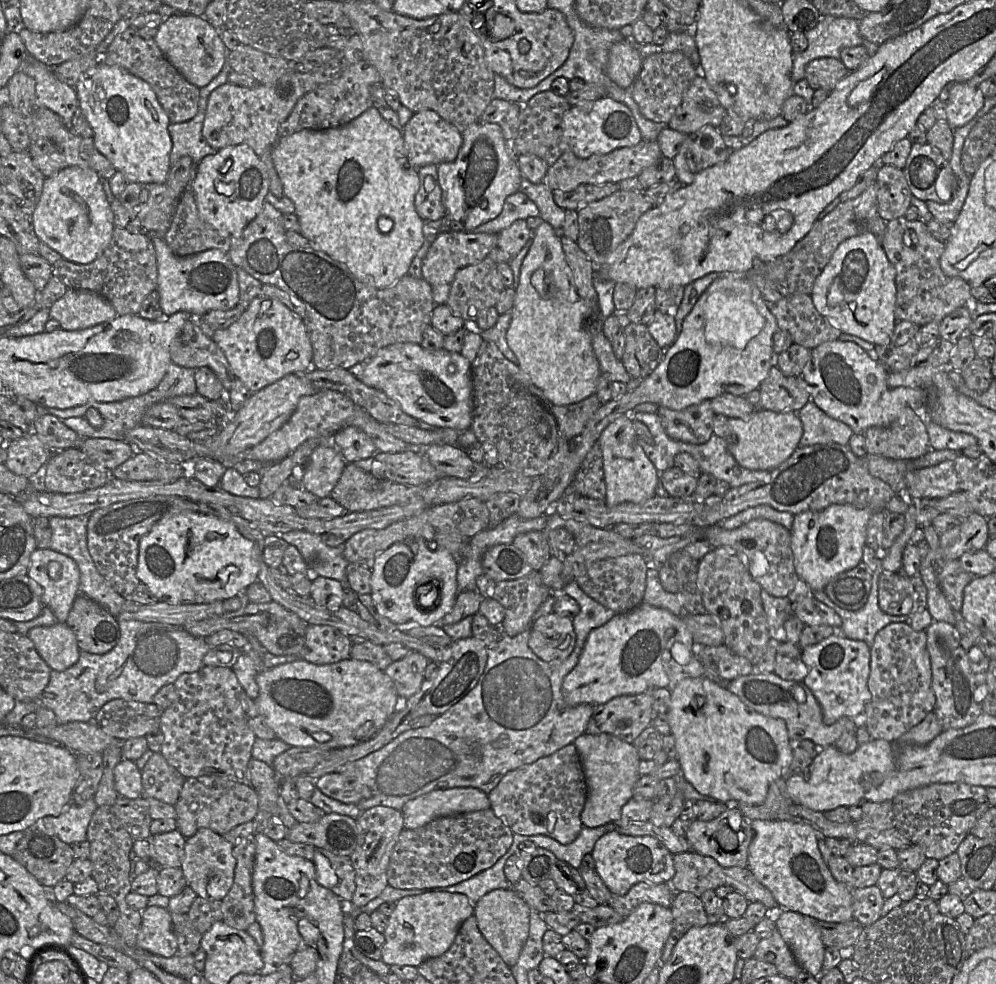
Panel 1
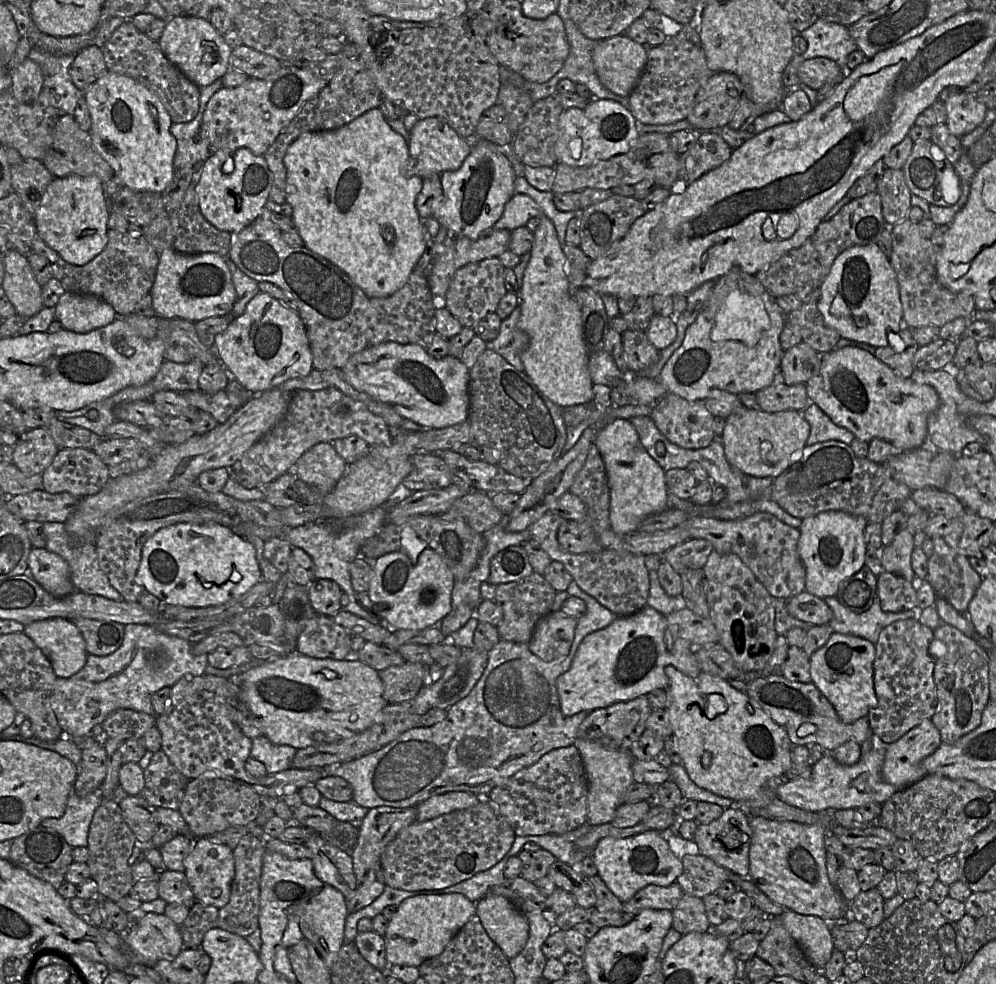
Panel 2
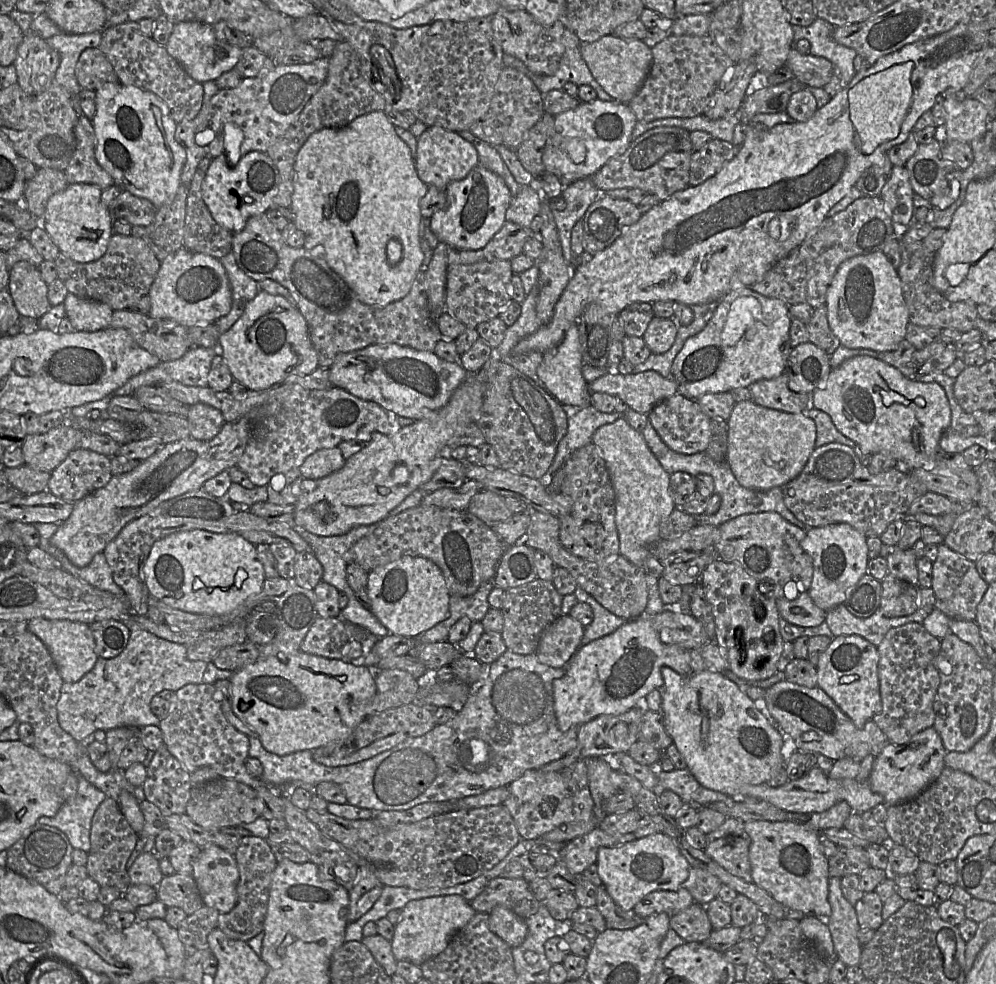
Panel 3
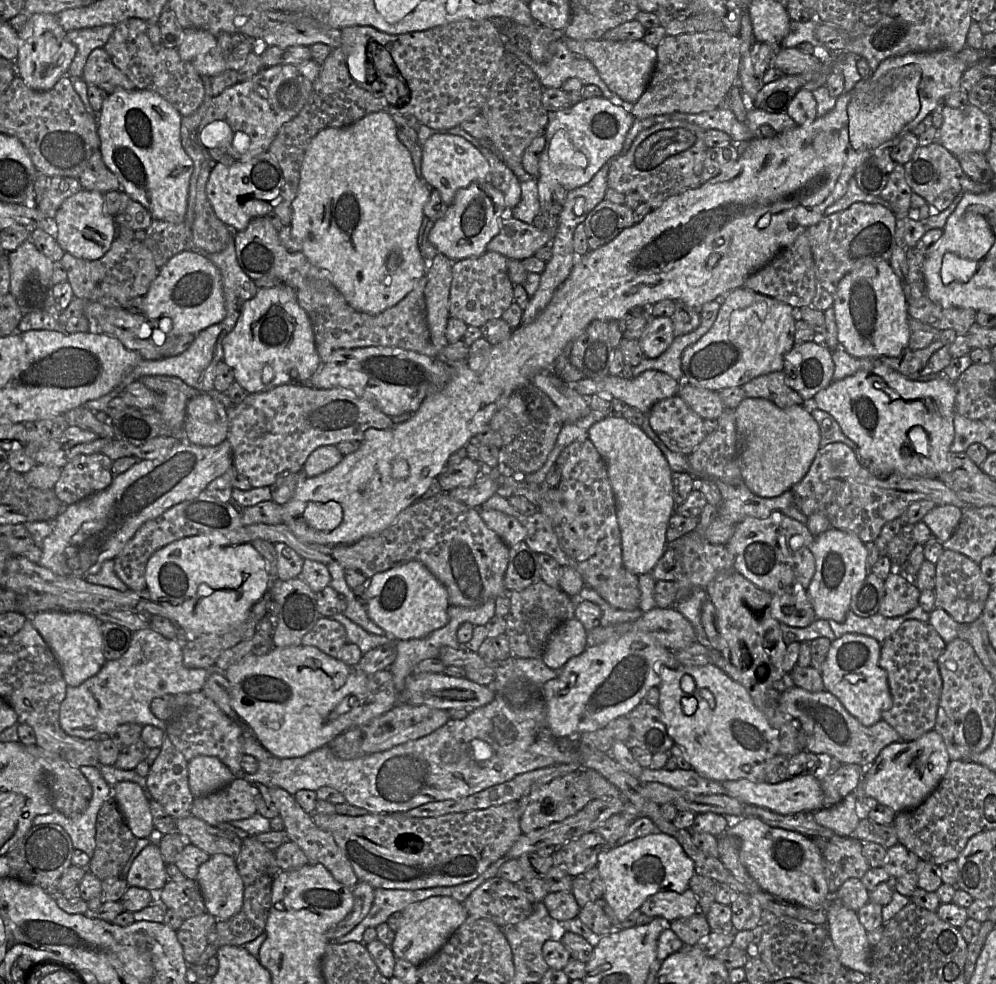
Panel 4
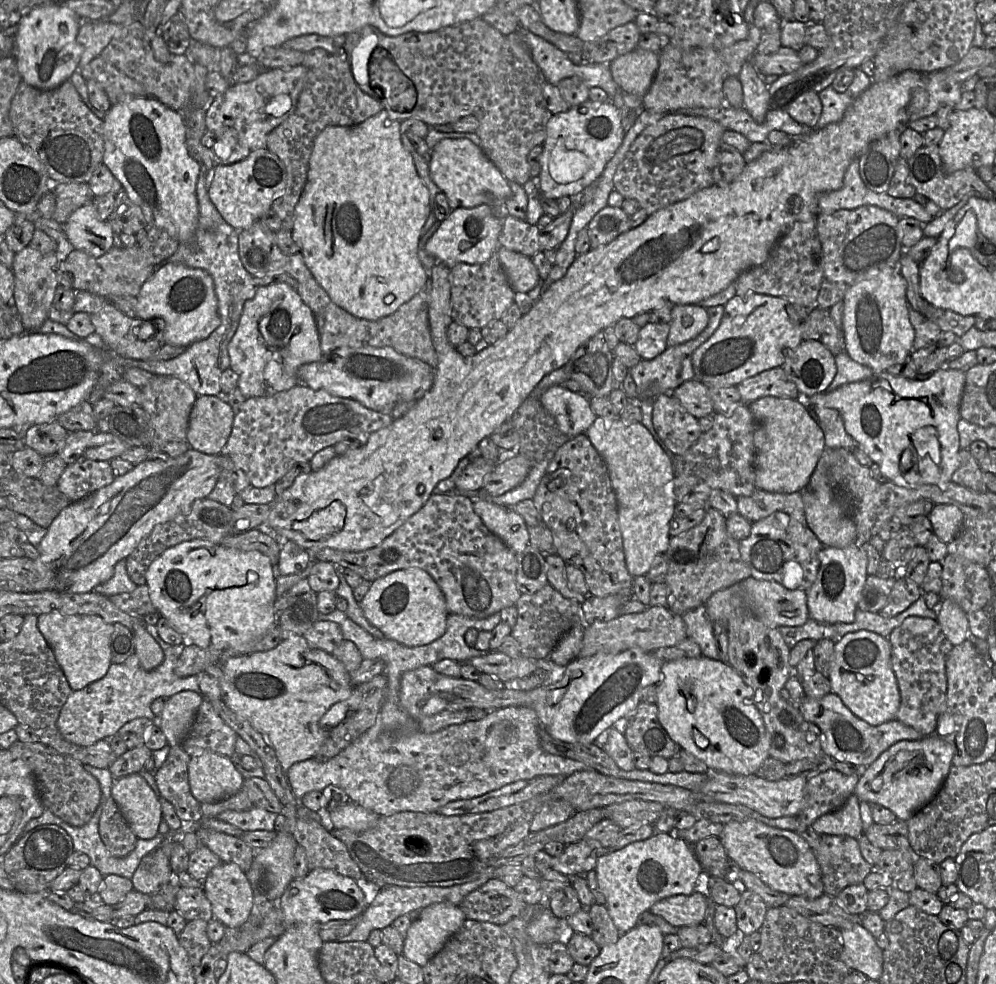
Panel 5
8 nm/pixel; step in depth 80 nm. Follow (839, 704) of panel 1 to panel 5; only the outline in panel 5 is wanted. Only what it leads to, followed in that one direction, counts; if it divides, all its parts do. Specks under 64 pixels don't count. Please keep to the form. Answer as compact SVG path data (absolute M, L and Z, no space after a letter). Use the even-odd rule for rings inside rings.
M866 630L845 634L834 645L833 661L828 680L831 692L838 695L856 717L869 725L878 726L896 719L900 707L900 692L891 667L891 645L887 638Z

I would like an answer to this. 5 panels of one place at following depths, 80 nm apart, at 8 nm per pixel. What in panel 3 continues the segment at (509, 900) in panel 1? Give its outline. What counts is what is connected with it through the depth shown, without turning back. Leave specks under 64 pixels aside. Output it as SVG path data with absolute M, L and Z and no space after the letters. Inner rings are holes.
M503 906L495 907L491 911L489 927L511 948L520 946L528 933L525 919Z

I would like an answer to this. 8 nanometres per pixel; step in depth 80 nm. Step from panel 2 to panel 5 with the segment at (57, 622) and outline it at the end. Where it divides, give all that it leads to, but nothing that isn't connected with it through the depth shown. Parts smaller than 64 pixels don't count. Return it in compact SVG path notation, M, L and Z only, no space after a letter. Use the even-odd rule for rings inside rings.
M52 610L38 615L38 629L51 646L72 691L105 676L111 665L111 635L114 626L98 615L69 615Z

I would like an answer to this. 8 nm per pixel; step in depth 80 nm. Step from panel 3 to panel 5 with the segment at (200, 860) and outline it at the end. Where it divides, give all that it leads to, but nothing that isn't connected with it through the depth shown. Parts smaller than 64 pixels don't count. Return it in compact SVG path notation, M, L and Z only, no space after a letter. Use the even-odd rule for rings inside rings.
M221 862L213 868L202 884L212 908L214 919L225 927L240 928L248 919L253 906L253 890L241 868L234 863Z

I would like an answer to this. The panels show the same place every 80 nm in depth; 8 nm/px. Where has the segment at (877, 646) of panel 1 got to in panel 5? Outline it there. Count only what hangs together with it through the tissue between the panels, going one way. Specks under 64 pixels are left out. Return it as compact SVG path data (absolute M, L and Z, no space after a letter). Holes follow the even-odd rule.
M921 617L907 618L890 633L887 639L891 645L891 667L900 692L900 707L895 720L914 728L923 737L931 736L936 732L938 720L945 710L946 658L953 648L953 644L943 634L937 621Z

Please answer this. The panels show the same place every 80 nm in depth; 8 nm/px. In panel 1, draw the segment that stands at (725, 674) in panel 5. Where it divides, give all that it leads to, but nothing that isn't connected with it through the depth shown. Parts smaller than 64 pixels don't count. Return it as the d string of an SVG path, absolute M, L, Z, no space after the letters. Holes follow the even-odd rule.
M685 677L677 682L671 690L671 700L667 715L671 734L673 734L676 742L677 760L681 766L681 774L700 794L709 796L713 798L714 801L725 803L727 807L731 805L731 803L734 803L734 801L740 801L746 804L761 804L764 802L770 784L776 779L782 777L783 773L789 768L793 761L791 739L789 738L787 726L783 719L772 718L753 710L724 685L720 685L709 678Z

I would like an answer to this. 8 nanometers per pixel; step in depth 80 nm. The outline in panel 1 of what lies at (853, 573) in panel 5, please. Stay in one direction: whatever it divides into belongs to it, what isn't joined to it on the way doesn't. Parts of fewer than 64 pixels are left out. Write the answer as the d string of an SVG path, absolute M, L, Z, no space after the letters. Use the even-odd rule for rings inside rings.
M833 504L821 511L805 511L794 515L790 530L794 566L799 578L812 591L823 591L831 578L862 562L867 524L873 514L869 509Z

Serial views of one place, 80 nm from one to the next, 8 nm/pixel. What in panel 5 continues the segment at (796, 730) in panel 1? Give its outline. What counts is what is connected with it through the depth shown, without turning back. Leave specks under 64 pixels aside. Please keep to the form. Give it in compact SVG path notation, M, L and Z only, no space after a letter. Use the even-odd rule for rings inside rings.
M833 692L819 699L806 696L798 709L806 721L819 727L822 734L822 748L825 754L834 761L847 762L856 767L868 767L885 750L899 741L923 738L914 728L897 720L888 721L878 726L869 725L856 717L845 706L841 698Z

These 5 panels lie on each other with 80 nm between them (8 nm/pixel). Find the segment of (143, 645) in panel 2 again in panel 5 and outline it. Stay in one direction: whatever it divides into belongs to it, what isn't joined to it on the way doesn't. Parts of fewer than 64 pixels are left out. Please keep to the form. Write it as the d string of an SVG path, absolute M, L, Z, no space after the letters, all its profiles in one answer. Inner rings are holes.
M146 624L146 629L158 642L164 653L164 661L151 671L144 670L134 653L123 663L111 663L104 677L86 687L72 691L60 710L57 728L64 739L80 745L90 746L99 740L111 738L127 722L144 717L158 724L158 717L151 711L151 703L158 697L169 698L181 691L201 694L197 675L178 677L174 673L176 661L183 646L173 646L159 636L156 625Z

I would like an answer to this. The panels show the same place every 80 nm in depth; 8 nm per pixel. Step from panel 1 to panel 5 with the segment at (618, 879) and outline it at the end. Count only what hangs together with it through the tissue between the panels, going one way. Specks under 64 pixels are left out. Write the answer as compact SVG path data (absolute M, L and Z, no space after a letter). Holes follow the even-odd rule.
M654 833L646 840L602 855L594 869L600 890L606 898L606 908L620 935L637 925L639 915L664 898L695 892L703 868L693 845L673 833Z

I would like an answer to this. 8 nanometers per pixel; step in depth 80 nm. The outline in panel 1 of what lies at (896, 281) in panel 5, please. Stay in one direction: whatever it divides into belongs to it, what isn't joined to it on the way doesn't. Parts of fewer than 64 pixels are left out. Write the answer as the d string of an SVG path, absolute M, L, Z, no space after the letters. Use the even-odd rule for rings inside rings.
M871 233L841 242L830 261L816 278L811 299L817 311L841 332L857 336L874 345L885 344L895 324L896 271L881 243Z

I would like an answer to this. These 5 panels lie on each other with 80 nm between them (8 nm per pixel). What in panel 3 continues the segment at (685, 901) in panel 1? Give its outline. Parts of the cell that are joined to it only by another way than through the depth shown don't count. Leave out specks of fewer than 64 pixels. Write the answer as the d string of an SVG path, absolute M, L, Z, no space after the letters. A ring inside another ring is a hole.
M692 903L670 918L670 928L682 937L685 942L705 942L713 927L706 912L706 907Z

